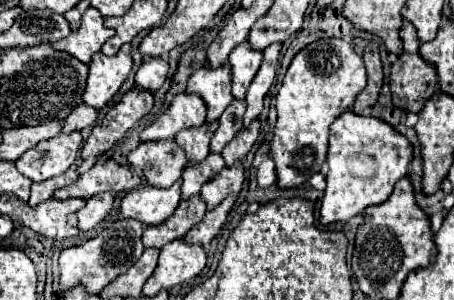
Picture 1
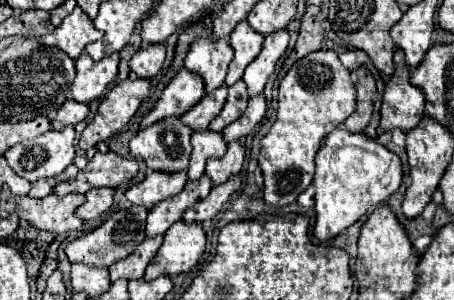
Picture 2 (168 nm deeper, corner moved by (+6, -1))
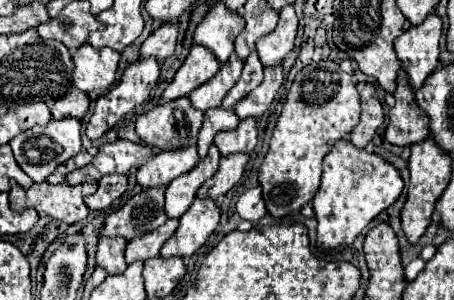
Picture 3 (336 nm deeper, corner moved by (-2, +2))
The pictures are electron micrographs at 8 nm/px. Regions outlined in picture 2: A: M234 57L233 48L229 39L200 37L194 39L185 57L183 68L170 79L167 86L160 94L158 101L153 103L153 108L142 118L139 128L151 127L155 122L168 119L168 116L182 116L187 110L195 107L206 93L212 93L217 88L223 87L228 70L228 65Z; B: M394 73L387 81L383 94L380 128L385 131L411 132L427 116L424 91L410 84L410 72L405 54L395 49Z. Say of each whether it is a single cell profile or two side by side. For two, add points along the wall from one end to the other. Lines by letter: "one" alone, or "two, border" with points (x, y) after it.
A: two, border (183, 67), (186, 67), (200, 77), (206, 92)
B: one

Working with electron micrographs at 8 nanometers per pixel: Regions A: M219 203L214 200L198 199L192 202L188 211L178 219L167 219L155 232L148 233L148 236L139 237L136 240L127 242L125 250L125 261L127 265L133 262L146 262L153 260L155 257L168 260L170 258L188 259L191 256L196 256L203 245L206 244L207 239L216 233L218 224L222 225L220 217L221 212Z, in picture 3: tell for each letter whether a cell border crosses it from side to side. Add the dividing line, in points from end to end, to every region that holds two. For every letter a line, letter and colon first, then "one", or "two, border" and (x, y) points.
A: two, border (179, 220), (175, 231), (160, 247), (159, 256)

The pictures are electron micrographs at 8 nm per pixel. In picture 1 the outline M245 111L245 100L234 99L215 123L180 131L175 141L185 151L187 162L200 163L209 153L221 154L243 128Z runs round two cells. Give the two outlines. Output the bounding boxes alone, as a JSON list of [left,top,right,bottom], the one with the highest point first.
[[210,99,246,154],[176,120,218,163]]

